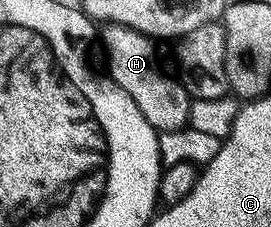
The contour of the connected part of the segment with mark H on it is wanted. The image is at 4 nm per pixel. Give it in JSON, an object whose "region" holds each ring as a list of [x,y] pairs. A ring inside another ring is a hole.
{"region":[[[110,23],[100,32],[99,39],[105,42],[105,59],[109,62],[108,78],[143,113],[143,117],[151,124],[154,131],[177,131],[189,122],[193,99],[189,90],[181,84],[180,78],[172,70],[169,71],[161,64],[161,51],[158,40],[139,33],[130,27],[120,27],[118,23]],[[106,30],[106,31],[105,31]]]}

